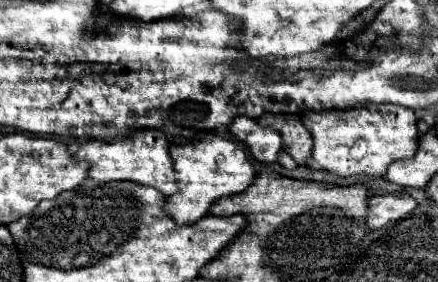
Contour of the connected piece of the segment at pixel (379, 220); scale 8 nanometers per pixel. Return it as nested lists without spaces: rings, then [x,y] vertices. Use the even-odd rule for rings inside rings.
[[[389,193],[369,199],[367,225],[371,229],[381,229],[391,221],[405,219],[417,207],[417,201],[409,193]]]

